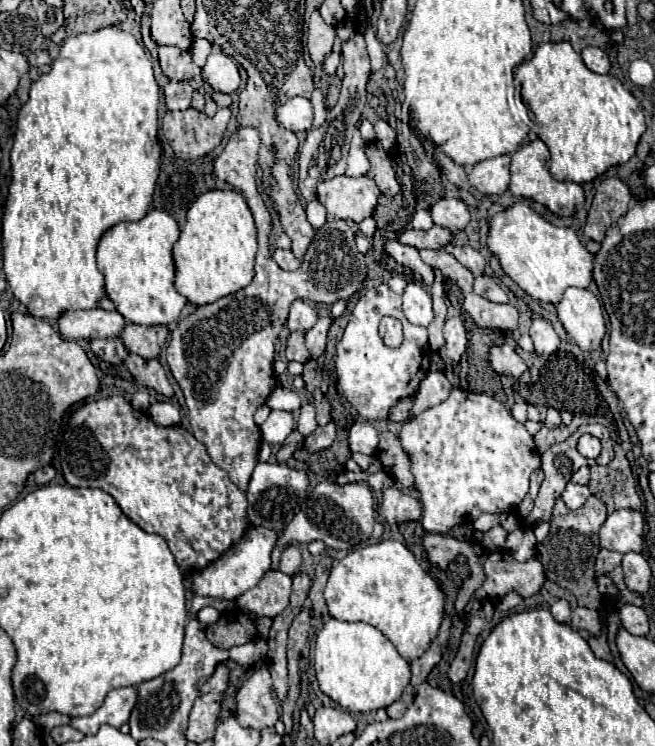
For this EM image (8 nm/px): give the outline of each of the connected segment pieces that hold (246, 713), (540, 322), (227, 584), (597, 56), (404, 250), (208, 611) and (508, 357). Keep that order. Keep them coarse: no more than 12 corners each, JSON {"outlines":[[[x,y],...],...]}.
{"outlines":[[[255,664],[237,692],[237,722],[261,730],[279,720],[273,682]],[[533,320],[529,328],[535,352],[557,352],[559,336],[549,320]],[[251,526],[193,574],[197,596],[235,600],[271,568],[277,534]],[[601,48],[581,52],[583,62],[597,74],[609,72],[609,58]],[[387,240],[385,252],[399,264],[409,266],[429,288],[433,268],[417,248]],[[213,606],[197,612],[197,620],[209,626],[219,620],[219,612]],[[509,344],[491,346],[489,366],[519,378],[525,362]]]}

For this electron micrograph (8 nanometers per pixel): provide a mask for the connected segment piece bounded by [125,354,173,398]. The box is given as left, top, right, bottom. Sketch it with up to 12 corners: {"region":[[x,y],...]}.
{"region":[[129,354],[133,378],[167,398],[173,388],[159,360]]}

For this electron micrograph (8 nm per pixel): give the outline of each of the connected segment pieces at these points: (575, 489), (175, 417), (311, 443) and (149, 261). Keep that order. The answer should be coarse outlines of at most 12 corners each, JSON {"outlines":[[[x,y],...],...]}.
{"outlines":[[[569,482],[563,502],[571,510],[587,502],[589,488]],[[169,402],[149,406],[149,418],[159,426],[181,422],[179,410]],[[335,422],[305,438],[309,452],[325,450],[337,434]],[[163,210],[103,234],[97,266],[127,322],[171,324],[177,222]]]}

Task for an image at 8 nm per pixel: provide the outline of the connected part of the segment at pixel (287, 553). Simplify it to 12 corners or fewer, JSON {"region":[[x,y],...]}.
{"region":[[287,546],[279,560],[279,572],[295,576],[301,566],[297,546]]}

